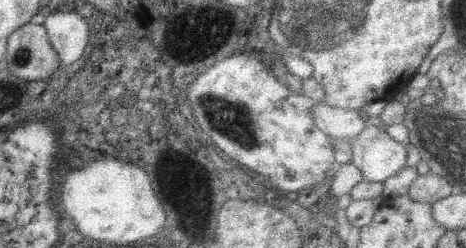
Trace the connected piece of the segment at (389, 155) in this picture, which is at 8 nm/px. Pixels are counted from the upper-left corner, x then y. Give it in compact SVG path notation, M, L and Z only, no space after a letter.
M365 116L365 127L350 141L351 163L360 170L364 179L383 183L406 166L408 148L392 139L384 128Z

